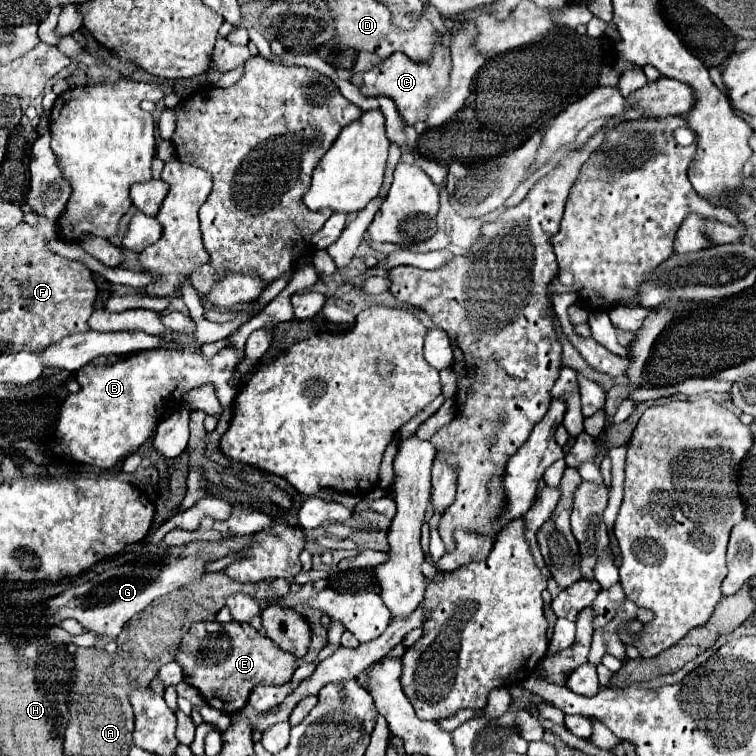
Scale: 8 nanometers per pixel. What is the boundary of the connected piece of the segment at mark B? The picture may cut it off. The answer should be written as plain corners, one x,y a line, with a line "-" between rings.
225,347
217,351
211,359
203,357
201,349
157,349
157,351
139,351
125,357
101,357
101,361
95,361
93,365
87,365
85,369
77,371
79,391
69,393
69,397
61,403
59,409
59,421
55,427
57,445
61,451
69,453
75,461
95,465
101,469
111,469
119,459
125,459
133,451
137,451
155,431
159,419
183,405
183,395
191,389
203,387
211,383
215,387
215,395
221,401
221,405
229,407
235,399
235,387
229,383
231,377
237,373
239,363
243,361
243,353
237,353
233,347

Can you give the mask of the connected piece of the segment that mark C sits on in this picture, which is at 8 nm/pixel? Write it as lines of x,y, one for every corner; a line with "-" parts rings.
437,33
437,49
433,49
433,57
429,61
409,61
405,53
393,53
393,57
383,59
379,65
371,67
365,73
353,73
351,83
355,83
363,95
377,97
387,95
395,101
399,113
403,115
407,125
427,119
427,103
433,97
443,97
449,87
451,77
451,51
441,33

